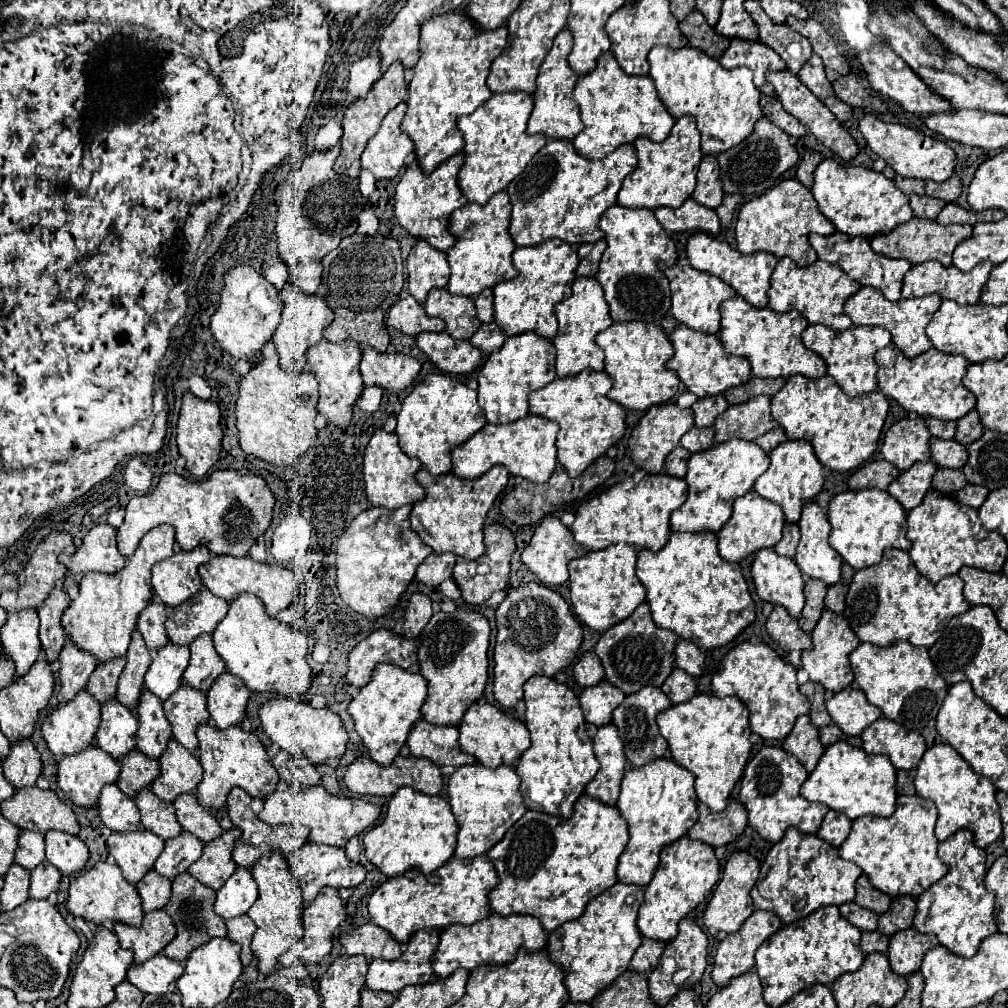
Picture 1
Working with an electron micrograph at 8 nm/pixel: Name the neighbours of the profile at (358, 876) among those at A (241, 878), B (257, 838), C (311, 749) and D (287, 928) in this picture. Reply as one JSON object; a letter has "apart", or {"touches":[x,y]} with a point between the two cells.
{"A":"apart","B":{"touches":[301,845]},"C":"apart","D":{"touches":[299,886]}}

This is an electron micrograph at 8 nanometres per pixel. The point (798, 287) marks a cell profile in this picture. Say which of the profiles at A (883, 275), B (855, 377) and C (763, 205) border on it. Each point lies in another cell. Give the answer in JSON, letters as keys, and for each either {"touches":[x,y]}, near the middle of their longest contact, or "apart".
{"A":{"touches":[841,270]},"B":{"touches":[830,327]},"C":{"touches":[796,262]}}

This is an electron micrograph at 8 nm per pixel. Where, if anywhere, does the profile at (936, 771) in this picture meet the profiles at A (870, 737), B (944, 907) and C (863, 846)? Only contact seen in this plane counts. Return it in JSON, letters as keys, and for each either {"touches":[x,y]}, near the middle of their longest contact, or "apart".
{"A":{"touches":[921,757]},"B":{"touches":[971,832]},"C":{"touches":[936,811]}}

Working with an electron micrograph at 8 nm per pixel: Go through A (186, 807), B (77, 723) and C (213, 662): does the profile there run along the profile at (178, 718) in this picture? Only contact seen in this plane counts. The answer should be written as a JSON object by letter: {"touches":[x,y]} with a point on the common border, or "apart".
{"A":"apart","B":"apart","C":{"touches":[193,687]}}

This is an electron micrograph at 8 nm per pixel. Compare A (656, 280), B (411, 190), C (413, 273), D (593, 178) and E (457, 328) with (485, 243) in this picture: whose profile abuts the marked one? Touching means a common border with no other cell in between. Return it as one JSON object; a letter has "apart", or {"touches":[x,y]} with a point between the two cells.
{"A":"apart","B":{"touches":[448,224]},"C":{"touches":[449,268]},"D":{"touches":[510,218]},"E":{"touches":[458,294]}}

